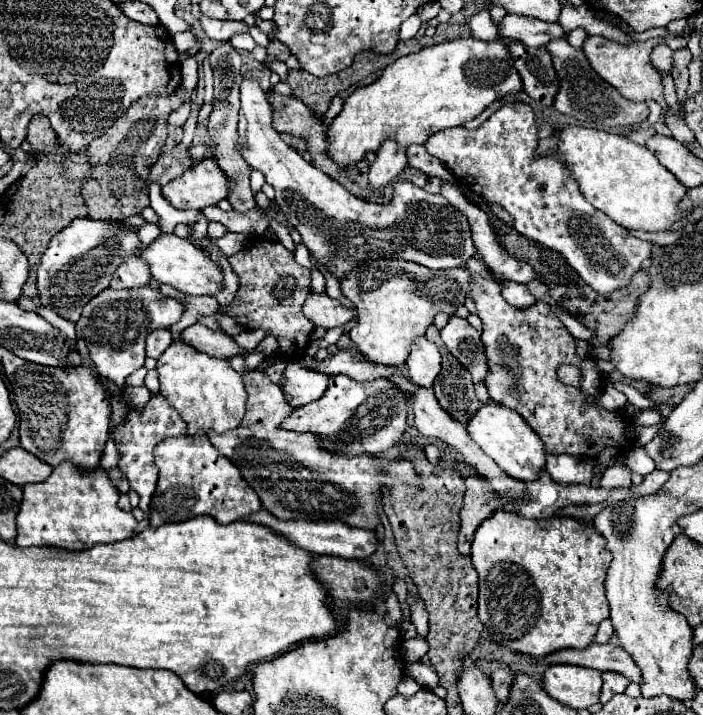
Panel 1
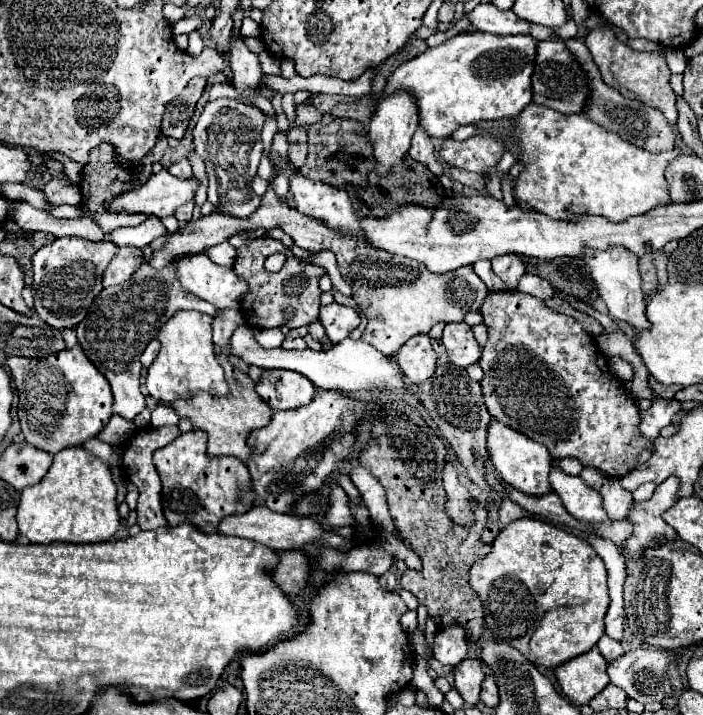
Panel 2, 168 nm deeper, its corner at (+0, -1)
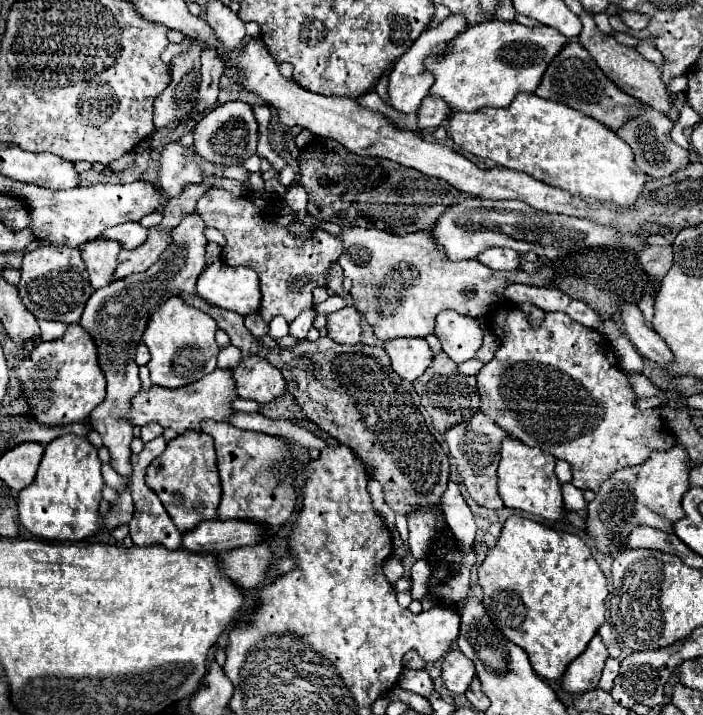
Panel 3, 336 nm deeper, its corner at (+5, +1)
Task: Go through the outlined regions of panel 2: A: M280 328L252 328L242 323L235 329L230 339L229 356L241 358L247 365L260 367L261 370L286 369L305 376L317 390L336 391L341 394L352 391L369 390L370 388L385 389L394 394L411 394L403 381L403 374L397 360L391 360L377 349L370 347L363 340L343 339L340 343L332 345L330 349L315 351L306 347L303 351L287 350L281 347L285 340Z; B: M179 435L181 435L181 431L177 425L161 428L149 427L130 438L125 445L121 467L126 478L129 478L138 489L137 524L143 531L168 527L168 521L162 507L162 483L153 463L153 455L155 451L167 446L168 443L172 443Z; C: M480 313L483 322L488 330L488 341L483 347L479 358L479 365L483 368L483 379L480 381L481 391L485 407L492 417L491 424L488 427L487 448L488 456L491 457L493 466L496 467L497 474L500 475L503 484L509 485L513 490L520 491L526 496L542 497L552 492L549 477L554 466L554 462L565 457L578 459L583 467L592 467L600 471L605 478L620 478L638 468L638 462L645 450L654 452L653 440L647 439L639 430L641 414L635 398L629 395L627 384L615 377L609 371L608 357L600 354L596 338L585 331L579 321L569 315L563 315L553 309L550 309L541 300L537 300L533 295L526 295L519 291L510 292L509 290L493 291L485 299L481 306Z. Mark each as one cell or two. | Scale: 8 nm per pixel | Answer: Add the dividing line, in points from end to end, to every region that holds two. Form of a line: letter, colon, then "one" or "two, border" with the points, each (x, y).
A: two, border (254, 330), (254, 338), (264, 348), (280, 346)
B: one
C: two, border (492, 420), (501, 422), (536, 442), (541, 442), (554, 461)

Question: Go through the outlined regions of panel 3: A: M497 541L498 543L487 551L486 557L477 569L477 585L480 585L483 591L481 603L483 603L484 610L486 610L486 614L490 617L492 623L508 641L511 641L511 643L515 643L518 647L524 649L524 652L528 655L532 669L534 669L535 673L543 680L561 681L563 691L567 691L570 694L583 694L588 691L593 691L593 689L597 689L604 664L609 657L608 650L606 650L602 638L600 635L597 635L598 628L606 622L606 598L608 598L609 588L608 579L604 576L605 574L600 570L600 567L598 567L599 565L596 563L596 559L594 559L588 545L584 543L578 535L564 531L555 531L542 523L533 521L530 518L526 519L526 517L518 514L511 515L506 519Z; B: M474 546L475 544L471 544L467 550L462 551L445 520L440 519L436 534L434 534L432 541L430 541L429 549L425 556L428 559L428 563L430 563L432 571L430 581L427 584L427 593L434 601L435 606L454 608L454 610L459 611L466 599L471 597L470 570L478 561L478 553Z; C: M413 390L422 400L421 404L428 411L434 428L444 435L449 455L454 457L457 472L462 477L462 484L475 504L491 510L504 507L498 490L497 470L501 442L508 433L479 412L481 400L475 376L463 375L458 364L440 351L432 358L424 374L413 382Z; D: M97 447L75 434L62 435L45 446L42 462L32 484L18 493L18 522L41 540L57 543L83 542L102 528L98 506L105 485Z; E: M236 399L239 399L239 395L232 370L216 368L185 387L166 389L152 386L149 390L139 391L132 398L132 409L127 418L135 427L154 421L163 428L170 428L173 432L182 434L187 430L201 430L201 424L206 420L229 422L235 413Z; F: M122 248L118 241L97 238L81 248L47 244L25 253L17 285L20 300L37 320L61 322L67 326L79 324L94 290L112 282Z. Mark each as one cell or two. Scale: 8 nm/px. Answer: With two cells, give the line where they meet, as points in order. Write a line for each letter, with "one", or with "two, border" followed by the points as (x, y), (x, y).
A: two, border (596, 633), (585, 648), (566, 666), (560, 680)
B: one
C: two, border (478, 412), (465, 421), (451, 425), (443, 434)
D: one
E: one
F: two, border (81, 248), (80, 255), (84, 261), (84, 268), (88, 272), (89, 283), (94, 289)

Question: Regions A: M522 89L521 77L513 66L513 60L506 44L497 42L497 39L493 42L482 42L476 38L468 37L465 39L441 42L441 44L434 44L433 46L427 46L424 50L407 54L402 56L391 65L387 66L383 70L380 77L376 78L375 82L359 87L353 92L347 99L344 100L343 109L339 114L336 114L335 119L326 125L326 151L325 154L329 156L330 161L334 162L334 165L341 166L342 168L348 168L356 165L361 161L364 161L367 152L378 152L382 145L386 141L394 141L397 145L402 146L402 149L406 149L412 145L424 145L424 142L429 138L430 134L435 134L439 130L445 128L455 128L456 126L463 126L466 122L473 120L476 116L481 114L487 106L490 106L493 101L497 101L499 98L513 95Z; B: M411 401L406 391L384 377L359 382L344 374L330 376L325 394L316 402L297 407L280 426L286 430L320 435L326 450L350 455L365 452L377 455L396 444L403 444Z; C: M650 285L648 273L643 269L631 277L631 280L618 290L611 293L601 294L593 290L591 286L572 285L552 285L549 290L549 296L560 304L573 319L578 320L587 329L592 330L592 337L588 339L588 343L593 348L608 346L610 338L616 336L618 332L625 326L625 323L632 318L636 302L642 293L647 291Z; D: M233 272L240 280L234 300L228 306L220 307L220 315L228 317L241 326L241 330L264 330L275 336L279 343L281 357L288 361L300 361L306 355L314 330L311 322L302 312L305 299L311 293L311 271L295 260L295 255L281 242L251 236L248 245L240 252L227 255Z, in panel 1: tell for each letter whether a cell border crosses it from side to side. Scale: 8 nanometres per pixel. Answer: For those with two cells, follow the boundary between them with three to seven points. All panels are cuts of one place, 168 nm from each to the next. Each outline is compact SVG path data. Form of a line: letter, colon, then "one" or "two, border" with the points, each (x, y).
A: one
B: one
C: one
D: one

